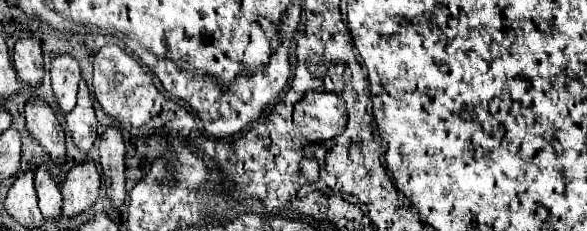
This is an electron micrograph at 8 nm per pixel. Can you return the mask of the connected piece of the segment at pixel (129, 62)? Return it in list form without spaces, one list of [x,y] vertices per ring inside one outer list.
[[[105,44],[97,56],[95,56],[95,72],[93,72],[93,92],[97,102],[103,106],[103,110],[117,118],[121,126],[125,126],[133,136],[151,136],[155,133],[157,122],[151,122],[157,118],[163,110],[167,110],[172,103],[165,98],[153,84],[151,76],[143,72],[141,66],[137,66],[137,60],[121,50],[117,44]]]

